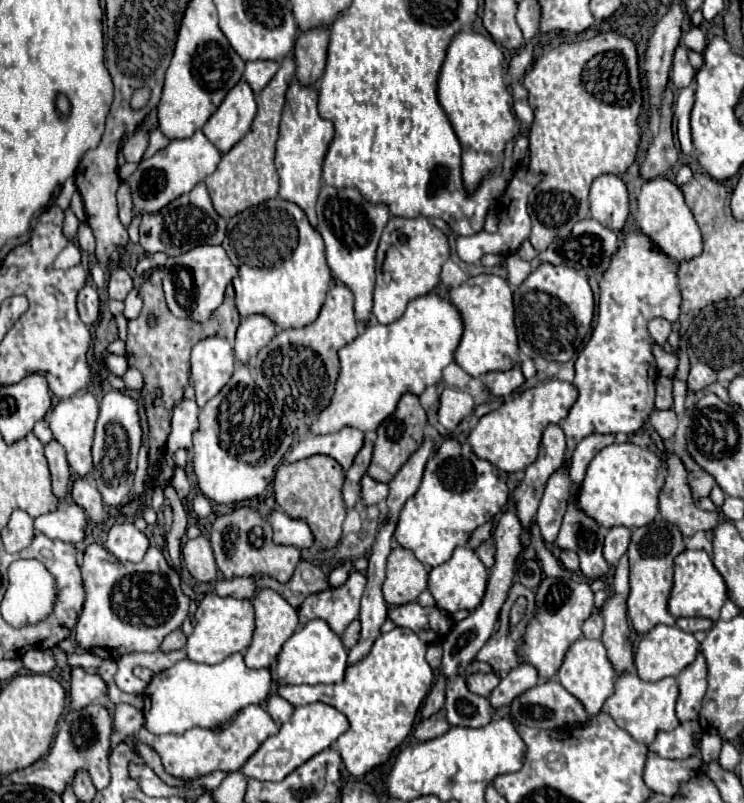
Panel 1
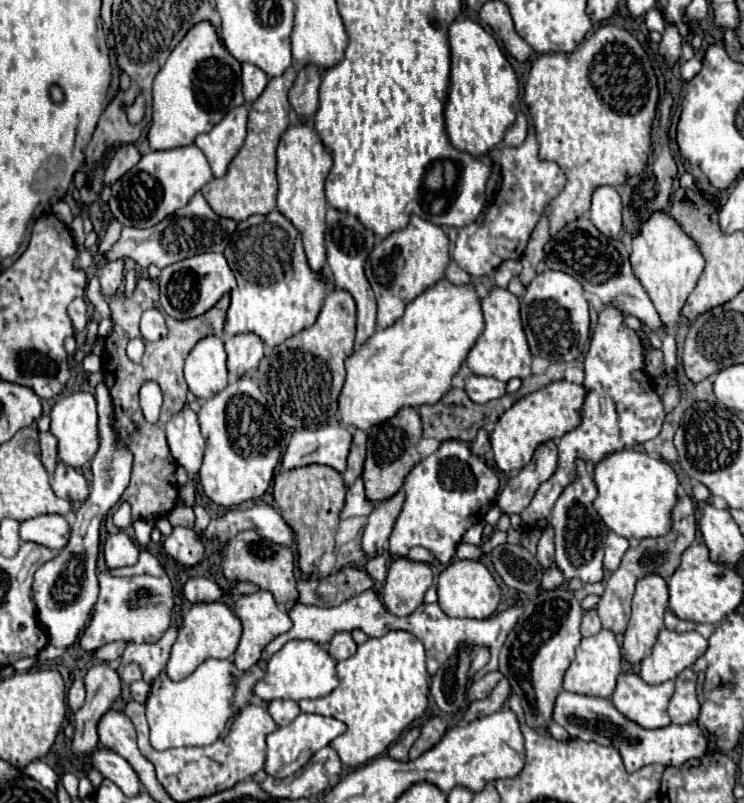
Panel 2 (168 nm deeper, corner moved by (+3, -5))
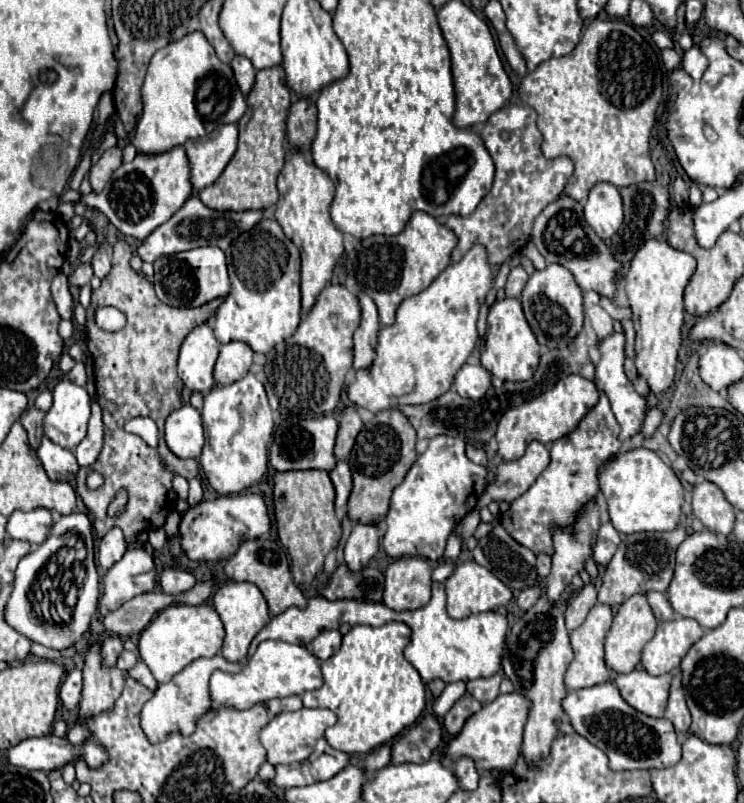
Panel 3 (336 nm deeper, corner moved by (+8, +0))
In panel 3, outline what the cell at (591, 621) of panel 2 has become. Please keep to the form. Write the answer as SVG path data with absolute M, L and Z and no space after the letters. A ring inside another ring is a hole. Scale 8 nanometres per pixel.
M590 582L590 584L584 584L584 588L580 590L580 594L568 602L564 616L566 616L566 626L568 626L570 632L576 630L586 620L588 610L596 604L596 594L598 594L598 590Z

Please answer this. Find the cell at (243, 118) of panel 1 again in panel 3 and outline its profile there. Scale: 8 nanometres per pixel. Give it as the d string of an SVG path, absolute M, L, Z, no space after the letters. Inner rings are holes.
M224 124L216 128L204 142L188 140L184 144L190 162L190 180L194 194L198 194L204 186L212 186L212 182L216 182L236 152L236 140L238 128L234 124Z

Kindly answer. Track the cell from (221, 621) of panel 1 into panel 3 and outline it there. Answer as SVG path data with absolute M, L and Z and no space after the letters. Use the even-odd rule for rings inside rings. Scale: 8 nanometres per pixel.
M174 604L158 612L158 616L140 632L138 652L146 662L158 684L168 682L174 674L184 670L190 662L198 658L212 658L220 652L224 640L224 626L212 606L182 606Z

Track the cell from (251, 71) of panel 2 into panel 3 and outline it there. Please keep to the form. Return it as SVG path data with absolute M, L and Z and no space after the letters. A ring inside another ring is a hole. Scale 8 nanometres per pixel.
M234 56L234 60L230 62L230 66L232 66L232 70L234 70L234 78L236 78L242 94L246 96L246 94L250 92L252 84L254 84L254 80L256 80L256 68L254 68L252 62L250 62L248 58L244 58L244 56Z

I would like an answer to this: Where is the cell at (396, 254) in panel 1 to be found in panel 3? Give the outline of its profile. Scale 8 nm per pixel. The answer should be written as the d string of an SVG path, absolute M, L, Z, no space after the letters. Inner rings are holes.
M414 212L406 224L406 228L396 234L396 236L372 236L372 238L364 238L364 240L354 240L352 246L346 246L346 272L348 276L352 276L358 284L358 288L368 294L374 304L378 306L378 316L380 316L380 324L388 326L396 320L396 308L400 306L400 302L404 298L410 298L418 292L422 292L424 288L428 288L438 274L450 264L450 254L456 246L456 234L452 234L452 230L448 230L444 224L440 224L436 218L432 218L430 214L424 212Z

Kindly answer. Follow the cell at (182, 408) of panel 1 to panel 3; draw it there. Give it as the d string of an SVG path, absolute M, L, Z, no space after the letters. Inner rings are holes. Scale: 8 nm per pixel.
M182 406L166 418L166 444L178 458L198 458L204 446L202 416L194 406Z

